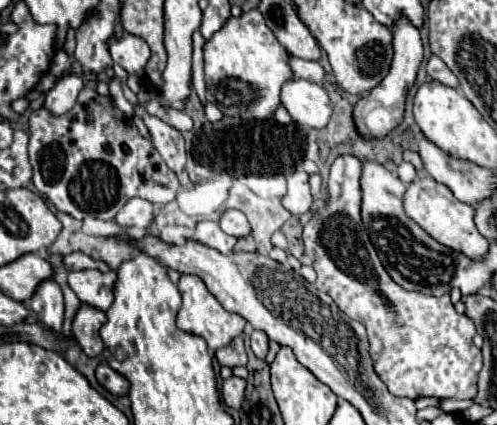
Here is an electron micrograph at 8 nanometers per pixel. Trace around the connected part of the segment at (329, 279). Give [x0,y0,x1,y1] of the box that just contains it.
[303,153,481,399]

